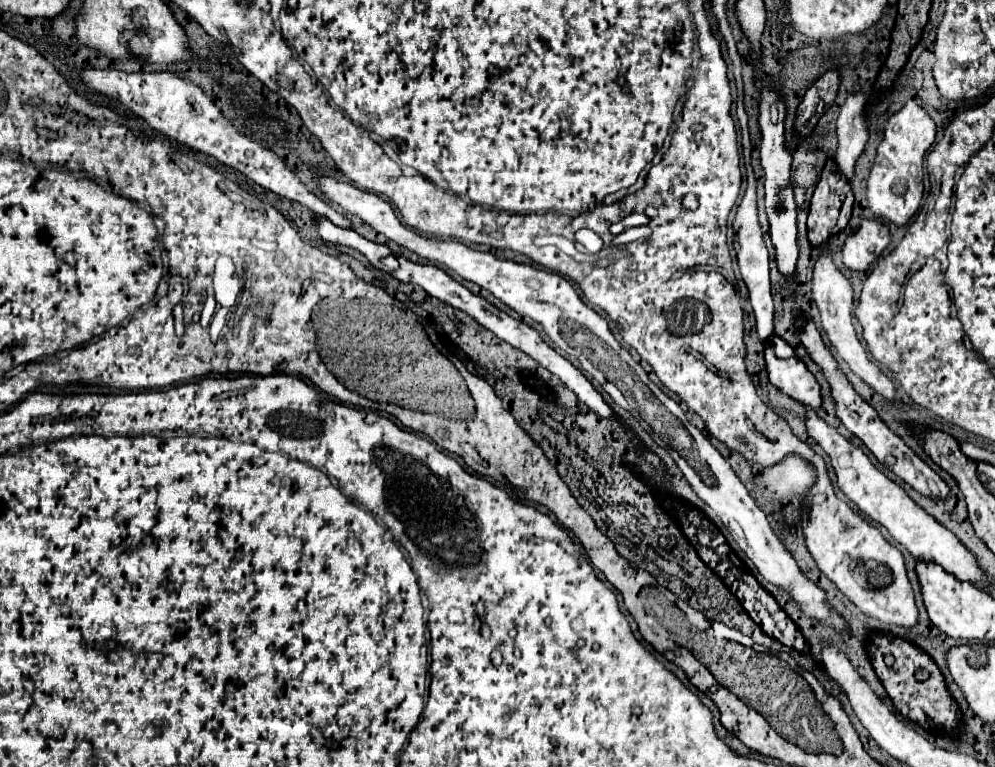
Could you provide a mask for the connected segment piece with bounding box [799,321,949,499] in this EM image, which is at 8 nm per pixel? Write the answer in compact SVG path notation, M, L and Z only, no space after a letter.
M809 321L809 323L803 327L803 331L799 333L799 339L801 339L801 343L805 345L807 353L811 355L811 359L823 369L823 373L825 373L829 385L831 385L833 399L835 399L835 403L837 403L837 417L843 421L843 425L865 443L865 447L877 457L879 463L883 463L883 465L889 467L889 461L893 461L893 463L891 463L891 471L893 471L899 479L903 479L907 485L911 485L915 491L919 491L919 493L925 495L925 497L931 497L931 499L947 499L947 495L949 495L949 485L947 485L925 461L921 461L921 459L903 443L903 439L897 437L897 435L879 419L879 415L853 391L853 387L849 385L849 381L847 381L847 379L843 377L843 373L839 371L835 359L831 357L829 349L823 345L821 335L819 335L819 331L815 329L813 321Z

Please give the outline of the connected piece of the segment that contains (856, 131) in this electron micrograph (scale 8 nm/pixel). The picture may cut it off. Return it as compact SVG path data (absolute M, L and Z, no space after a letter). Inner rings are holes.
M857 93L847 97L847 101L841 105L841 113L837 119L837 151L833 155L833 161L837 165L837 171L845 179L853 179L855 175L855 163L859 155L863 153L863 147L867 143L867 97L865 93Z

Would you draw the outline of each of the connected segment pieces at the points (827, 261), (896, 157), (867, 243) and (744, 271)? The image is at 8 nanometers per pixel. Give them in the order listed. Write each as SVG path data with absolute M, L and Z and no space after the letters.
M823 253L813 269L813 299L819 307L821 313L821 321L823 321L823 329L831 341L831 345L837 349L839 357L851 367L853 373L857 373L865 383L869 383L875 391L879 391L881 395L885 395L889 401L895 399L895 387L891 383L891 379L877 367L873 365L873 361L867 357L863 345L857 339L855 327L853 327L853 289L849 279L833 265L831 257L827 253Z
M907 101L905 107L889 119L867 181L867 203L877 219L903 227L917 213L923 199L923 159L935 143L935 133L933 119L915 101Z
M863 221L861 227L847 237L843 245L843 263L851 271L867 271L889 245L889 229L885 223Z
M749 175L747 177L747 191L741 199L741 205L737 209L735 215L735 251L737 251L737 263L741 269L741 277L749 289L749 299L753 305L753 313L757 319L757 333L763 345L771 343L771 335L775 335L773 329L773 297L771 297L771 287L769 287L769 255L767 255L767 247L763 243L763 233L757 221L757 201L755 201L755 177Z

